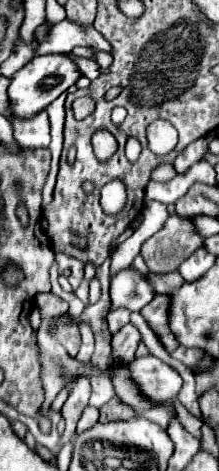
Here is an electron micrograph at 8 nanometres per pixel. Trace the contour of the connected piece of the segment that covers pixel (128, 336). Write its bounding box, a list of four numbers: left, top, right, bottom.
[111,323,141,363]

